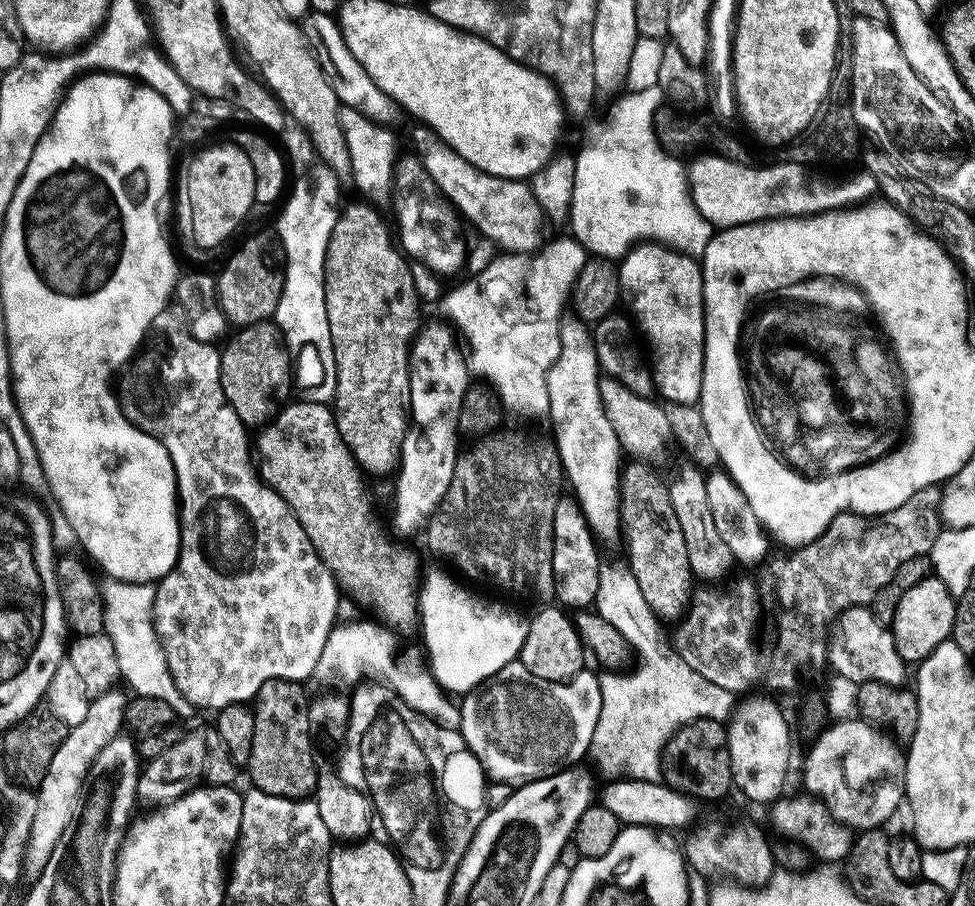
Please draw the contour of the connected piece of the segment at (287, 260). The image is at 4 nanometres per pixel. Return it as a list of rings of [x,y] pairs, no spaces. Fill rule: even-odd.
[[[321,167],[320,173],[316,176],[312,188],[300,184],[290,195],[283,201],[284,209],[280,212],[280,221],[277,222],[275,231],[278,233],[280,247],[284,249],[284,289],[282,290],[282,298],[276,307],[274,323],[280,329],[284,343],[289,349],[296,348],[313,348],[316,356],[320,359],[320,364],[328,370],[335,369],[336,359],[334,358],[334,350],[330,342],[330,322],[326,314],[326,298],[324,297],[324,259],[326,258],[326,246],[330,234],[336,225],[338,208],[335,204],[340,200],[340,188],[342,182],[337,179],[329,168]]]

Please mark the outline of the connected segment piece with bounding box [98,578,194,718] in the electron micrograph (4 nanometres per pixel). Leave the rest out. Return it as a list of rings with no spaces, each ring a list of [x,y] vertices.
[[[104,578],[99,581],[100,597],[104,603],[104,635],[114,642],[114,654],[118,654],[118,666],[123,683],[133,688],[135,695],[150,700],[161,700],[184,718],[194,712],[194,706],[176,689],[174,678],[164,657],[164,647],[156,637],[152,619],[152,603],[156,590],[151,583],[130,584],[127,580]]]

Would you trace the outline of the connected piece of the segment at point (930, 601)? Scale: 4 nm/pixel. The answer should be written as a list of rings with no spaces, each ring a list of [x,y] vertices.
[[[929,574],[916,583],[909,583],[904,589],[905,592],[892,612],[890,631],[900,657],[905,662],[919,662],[951,637],[956,617],[956,600],[935,574]]]

